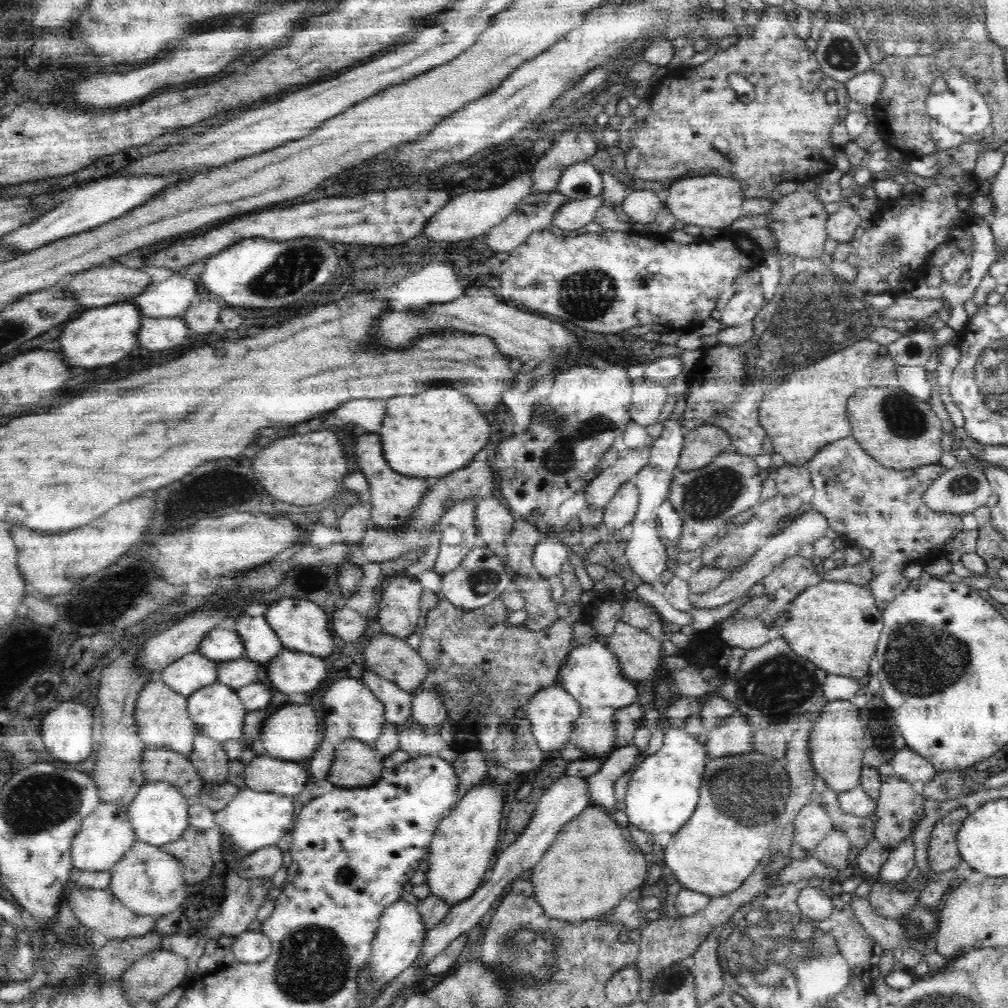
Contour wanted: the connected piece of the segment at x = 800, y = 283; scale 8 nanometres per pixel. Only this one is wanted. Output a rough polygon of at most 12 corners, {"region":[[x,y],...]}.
{"region":[[779,256],[754,336],[705,348],[684,434],[764,453],[778,380],[884,324],[820,258]]}

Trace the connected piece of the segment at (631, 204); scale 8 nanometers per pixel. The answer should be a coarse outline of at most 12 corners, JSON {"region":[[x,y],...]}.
{"region":[[652,190],[632,191],[618,208],[631,223],[654,223],[665,207]]}

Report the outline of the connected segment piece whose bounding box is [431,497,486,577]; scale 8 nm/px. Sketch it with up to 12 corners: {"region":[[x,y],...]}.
{"region":[[476,497],[456,501],[437,526],[439,553],[431,569],[443,577],[478,537]]}

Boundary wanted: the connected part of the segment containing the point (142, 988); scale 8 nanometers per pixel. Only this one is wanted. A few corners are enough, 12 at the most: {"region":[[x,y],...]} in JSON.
{"region":[[156,949],[119,977],[124,999],[157,1001],[182,985],[186,959]]}

